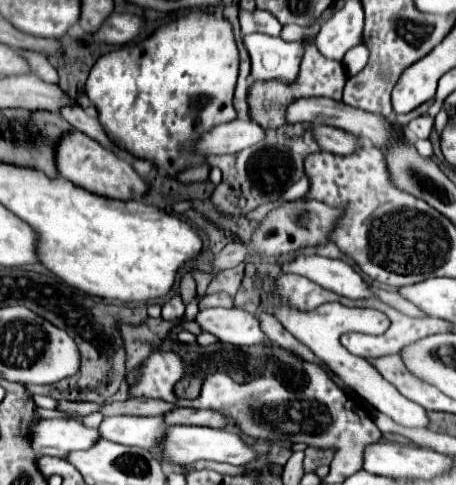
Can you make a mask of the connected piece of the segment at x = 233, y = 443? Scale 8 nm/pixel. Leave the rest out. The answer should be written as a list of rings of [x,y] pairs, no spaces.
[[[174,425],[168,427],[168,437],[164,437],[164,453],[172,457],[172,461],[192,463],[198,459],[224,461],[232,465],[246,465],[256,457],[256,451],[250,449],[234,431],[228,429],[212,429],[212,427],[194,427],[194,425]]]

